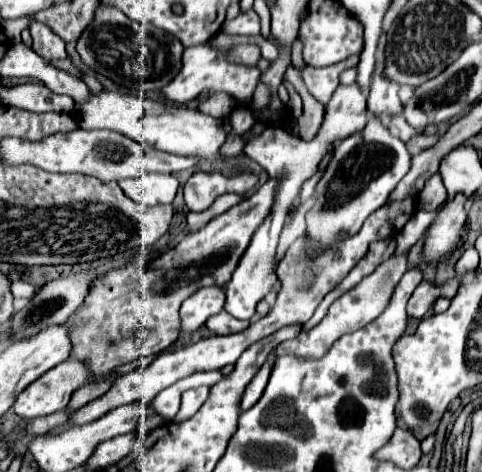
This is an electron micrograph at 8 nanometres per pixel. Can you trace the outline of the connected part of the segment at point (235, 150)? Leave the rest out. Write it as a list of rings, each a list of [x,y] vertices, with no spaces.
[[[228,135],[220,152],[225,156],[236,156],[243,151],[246,140],[242,136]]]

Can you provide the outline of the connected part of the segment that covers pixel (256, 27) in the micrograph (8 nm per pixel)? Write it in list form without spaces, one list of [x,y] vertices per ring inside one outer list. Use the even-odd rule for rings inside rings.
[[[249,10],[245,14],[239,14],[235,20],[225,20],[223,32],[227,34],[245,34],[245,36],[259,36],[261,30],[261,20],[257,16],[257,12]]]

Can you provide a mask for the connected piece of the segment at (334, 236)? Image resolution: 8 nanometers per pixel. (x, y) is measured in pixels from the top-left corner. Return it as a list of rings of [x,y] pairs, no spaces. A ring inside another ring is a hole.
[[[369,114],[367,126],[335,148],[335,156],[317,184],[317,200],[307,212],[309,236],[321,244],[333,244],[343,236],[355,234],[365,218],[385,204],[401,178],[409,172],[411,160],[413,156],[407,146],[389,134],[383,120]]]

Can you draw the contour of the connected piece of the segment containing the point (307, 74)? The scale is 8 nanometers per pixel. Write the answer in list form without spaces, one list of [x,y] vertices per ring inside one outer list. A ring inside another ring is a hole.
[[[351,56],[349,60],[343,60],[335,66],[329,68],[313,68],[313,66],[303,66],[301,78],[309,90],[309,94],[319,100],[321,104],[327,104],[329,98],[333,96],[333,90],[339,86],[339,74],[347,68],[353,68],[359,64],[359,56]]]

